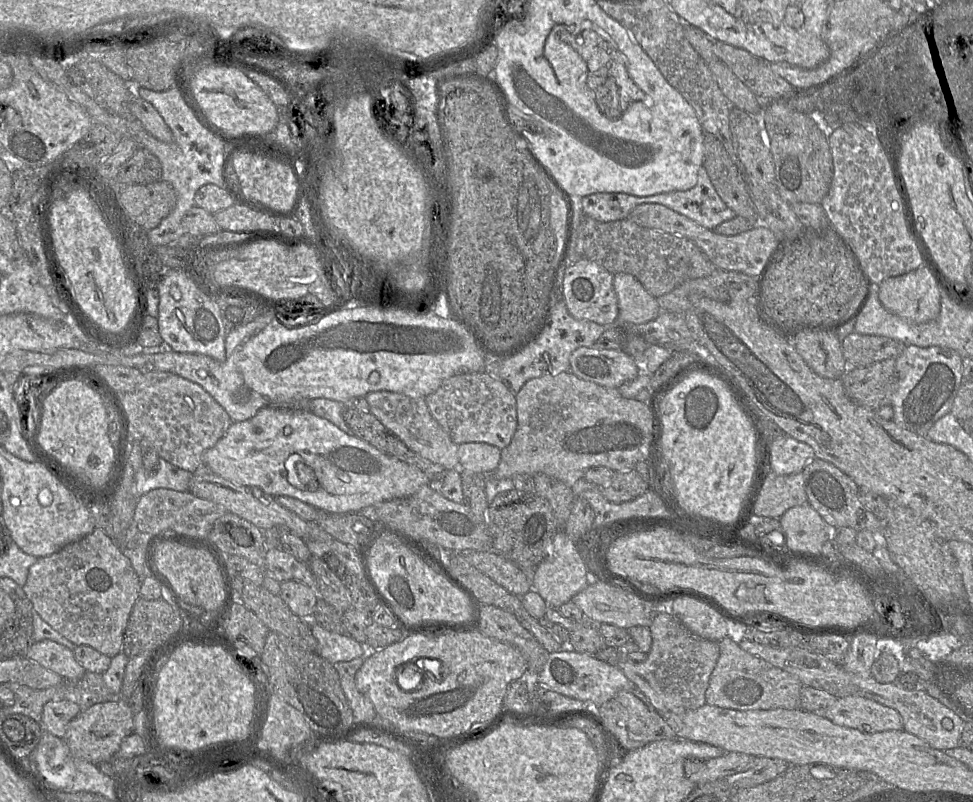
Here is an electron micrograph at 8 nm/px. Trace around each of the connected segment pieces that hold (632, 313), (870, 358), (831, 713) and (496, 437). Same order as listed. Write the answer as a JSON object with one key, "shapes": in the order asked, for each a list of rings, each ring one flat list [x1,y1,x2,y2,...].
{"shapes":[[[615,274,614,290,619,307,617,322,643,324,656,319,661,314,657,298,652,296,633,275]],[[850,333,842,341,842,350,849,367,865,367,875,362,897,358,906,348,898,340,886,336]],[[861,697,839,698,831,707,816,713,822,713,825,718,838,726,855,729,863,734,903,730,902,718,895,710]],[[484,371,449,377,425,401,433,418,457,445,483,442,502,450,517,429,516,395,502,380]]]}

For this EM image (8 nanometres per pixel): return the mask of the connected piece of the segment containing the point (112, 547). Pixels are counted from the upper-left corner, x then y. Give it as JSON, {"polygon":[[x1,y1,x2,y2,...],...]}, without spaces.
{"polygon":[[95,528,91,534,66,545,61,550,37,558,29,567,27,581,23,586,33,609,73,644,90,646,110,658,119,654,130,613,140,597,141,586,141,578,120,548,102,529]]}

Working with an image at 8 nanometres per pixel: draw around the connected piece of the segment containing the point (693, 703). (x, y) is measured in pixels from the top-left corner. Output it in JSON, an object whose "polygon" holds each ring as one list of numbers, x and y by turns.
{"polygon":[[666,612,655,614,649,629,652,647,645,661,633,663,619,659,617,667,662,716,670,712,681,714,686,709,705,705,705,692,720,655,718,642,694,635,677,618]]}

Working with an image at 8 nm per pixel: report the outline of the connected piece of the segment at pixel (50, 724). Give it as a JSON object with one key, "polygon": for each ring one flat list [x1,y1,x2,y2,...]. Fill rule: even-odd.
{"polygon":[[69,700,49,701,42,710,40,725,43,730,63,738,69,722,81,711,76,703]]}

